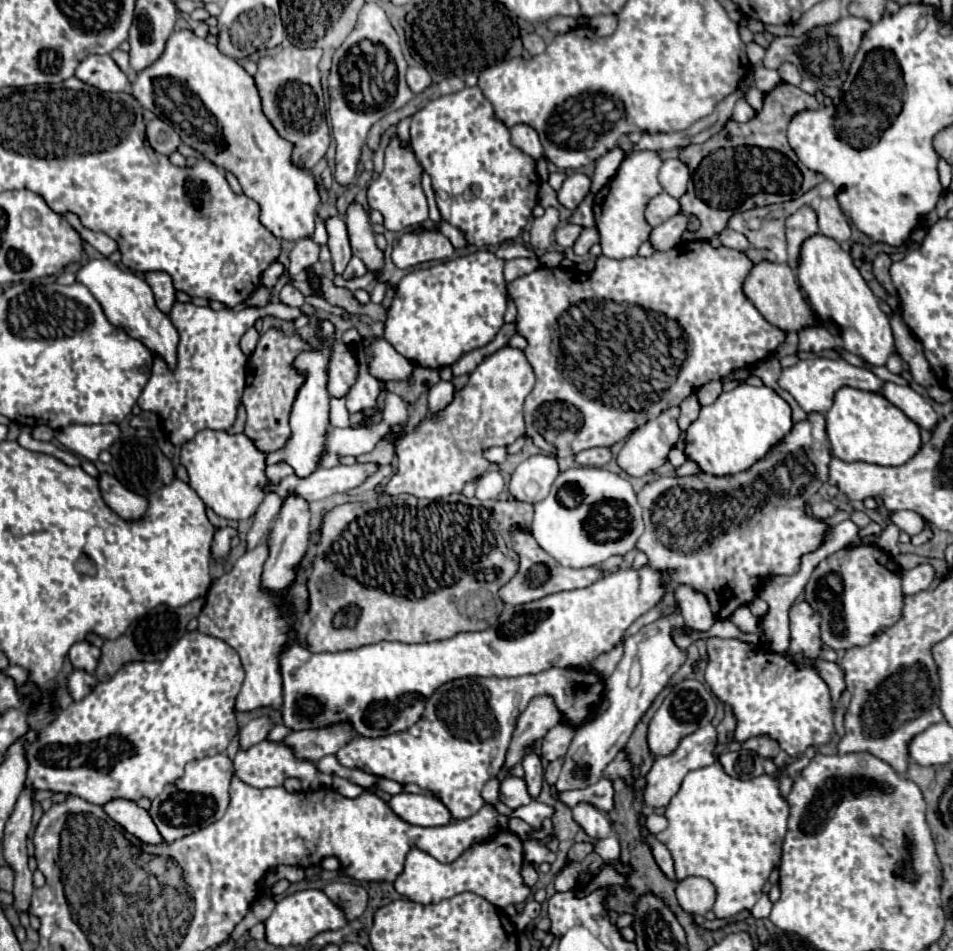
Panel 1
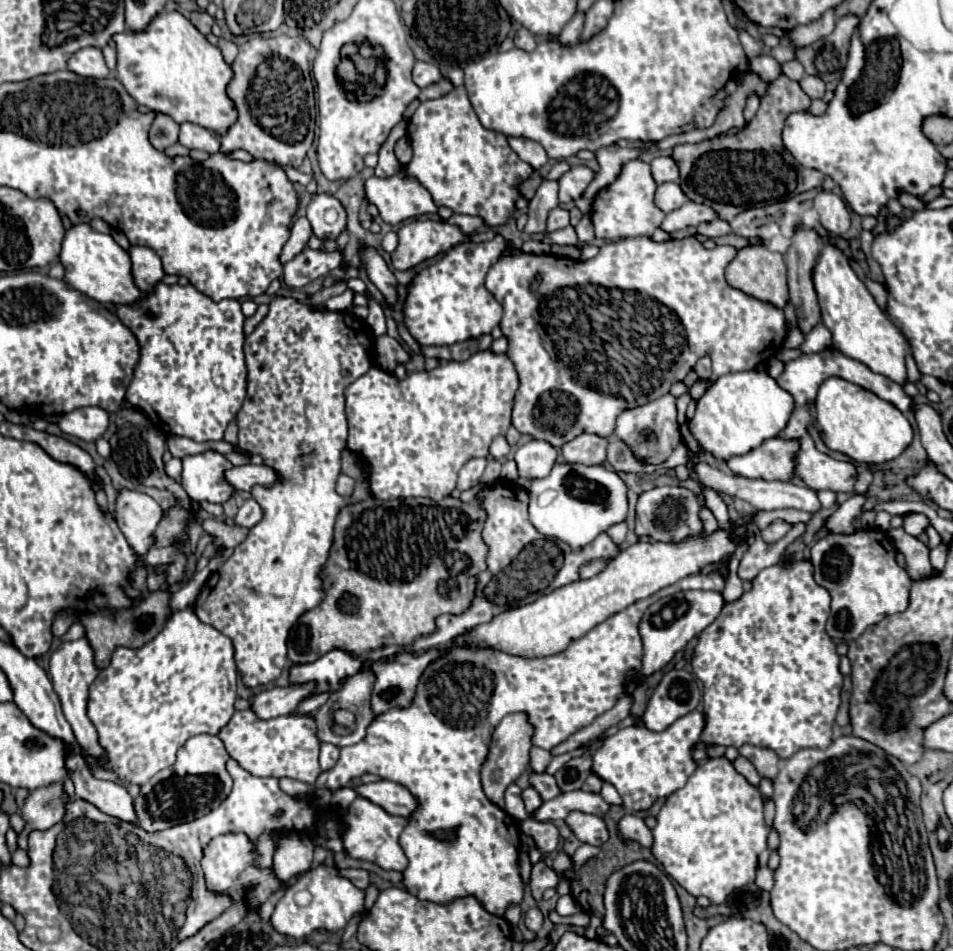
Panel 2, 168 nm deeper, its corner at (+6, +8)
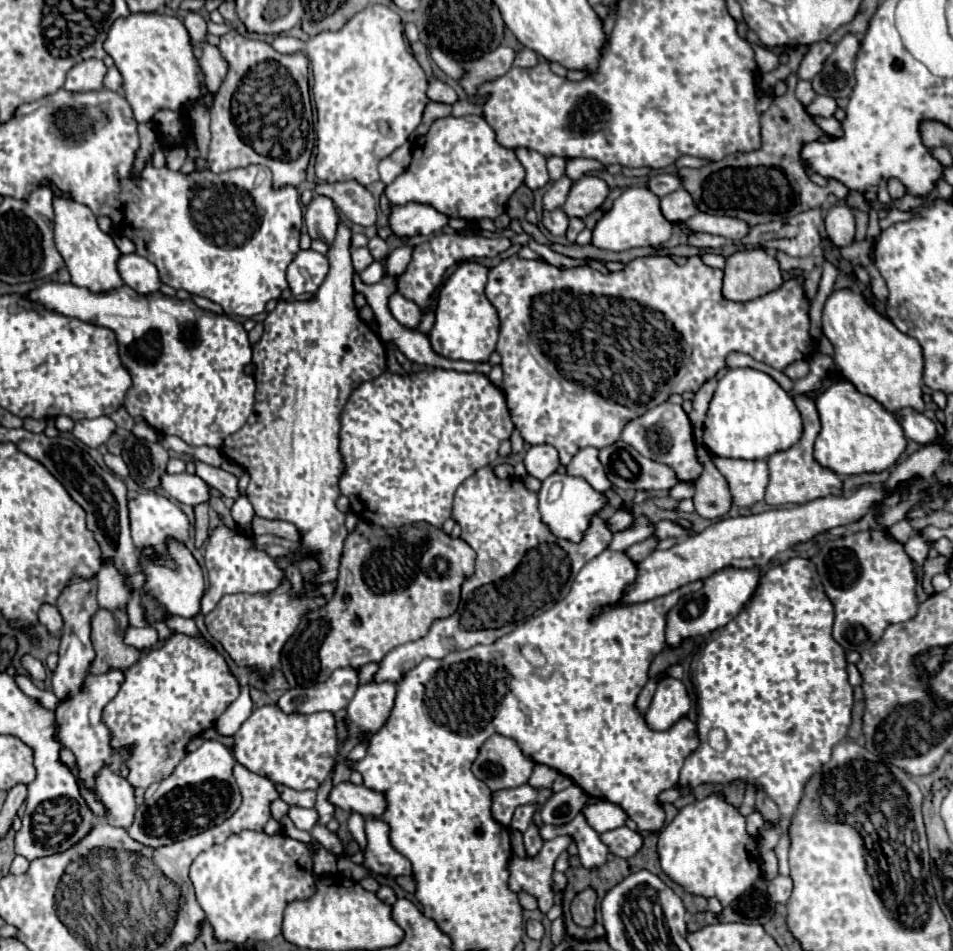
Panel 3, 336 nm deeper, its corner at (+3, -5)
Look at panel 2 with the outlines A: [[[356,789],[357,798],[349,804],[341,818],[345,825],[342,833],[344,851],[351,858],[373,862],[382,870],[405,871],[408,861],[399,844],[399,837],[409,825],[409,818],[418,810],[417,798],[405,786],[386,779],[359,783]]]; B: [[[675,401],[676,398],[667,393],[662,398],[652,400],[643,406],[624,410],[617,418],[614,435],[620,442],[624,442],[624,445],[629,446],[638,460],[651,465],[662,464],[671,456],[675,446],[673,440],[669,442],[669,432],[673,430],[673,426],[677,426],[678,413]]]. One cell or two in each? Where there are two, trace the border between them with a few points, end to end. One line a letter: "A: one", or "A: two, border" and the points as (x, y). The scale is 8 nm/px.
A: two, border (357, 795), (370, 799), (391, 814), (402, 815), (408, 819)
B: one

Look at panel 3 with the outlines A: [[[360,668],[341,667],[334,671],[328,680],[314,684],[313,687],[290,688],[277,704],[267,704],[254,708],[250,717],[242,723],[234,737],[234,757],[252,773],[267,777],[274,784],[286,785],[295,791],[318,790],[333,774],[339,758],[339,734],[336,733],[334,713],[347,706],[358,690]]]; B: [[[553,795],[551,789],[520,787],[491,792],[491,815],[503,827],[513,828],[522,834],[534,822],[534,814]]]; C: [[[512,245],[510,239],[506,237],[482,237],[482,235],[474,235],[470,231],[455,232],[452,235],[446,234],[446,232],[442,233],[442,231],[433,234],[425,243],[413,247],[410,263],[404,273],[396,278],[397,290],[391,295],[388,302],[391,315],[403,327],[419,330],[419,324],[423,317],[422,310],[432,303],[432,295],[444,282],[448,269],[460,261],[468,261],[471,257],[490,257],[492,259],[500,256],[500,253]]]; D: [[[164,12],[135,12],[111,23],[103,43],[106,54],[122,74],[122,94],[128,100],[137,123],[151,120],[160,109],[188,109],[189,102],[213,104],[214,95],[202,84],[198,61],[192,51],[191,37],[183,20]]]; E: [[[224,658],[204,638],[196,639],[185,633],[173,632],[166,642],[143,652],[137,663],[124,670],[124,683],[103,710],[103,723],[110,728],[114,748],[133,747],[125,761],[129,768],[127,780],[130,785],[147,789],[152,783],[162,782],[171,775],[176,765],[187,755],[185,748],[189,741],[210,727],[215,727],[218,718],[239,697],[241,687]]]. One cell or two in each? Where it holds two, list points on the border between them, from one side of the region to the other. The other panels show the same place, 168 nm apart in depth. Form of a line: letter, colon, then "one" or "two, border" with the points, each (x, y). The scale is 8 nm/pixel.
A: two, border (276, 706), (284, 711), (308, 713), (317, 710), (329, 710), (333, 714)
B: two, border (542, 804), (540, 802), (520, 804), (512, 813), (510, 827)
C: two, border (397, 289), (403, 296), (422, 308)
D: one
E: one

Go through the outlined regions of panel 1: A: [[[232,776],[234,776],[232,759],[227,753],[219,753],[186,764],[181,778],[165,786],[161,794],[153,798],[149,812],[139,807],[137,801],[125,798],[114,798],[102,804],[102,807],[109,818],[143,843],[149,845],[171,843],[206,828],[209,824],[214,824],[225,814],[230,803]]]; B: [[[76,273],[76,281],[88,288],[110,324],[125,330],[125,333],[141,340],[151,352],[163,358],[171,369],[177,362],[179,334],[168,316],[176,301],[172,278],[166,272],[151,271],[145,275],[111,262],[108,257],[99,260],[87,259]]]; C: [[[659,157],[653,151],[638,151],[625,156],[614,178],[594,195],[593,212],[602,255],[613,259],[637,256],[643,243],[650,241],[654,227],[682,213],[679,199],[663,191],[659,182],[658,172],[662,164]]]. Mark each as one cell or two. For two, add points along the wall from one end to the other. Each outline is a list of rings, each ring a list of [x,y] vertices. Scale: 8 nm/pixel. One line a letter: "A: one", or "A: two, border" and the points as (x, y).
A: two, border (148, 812), (156, 827), (164, 841)
B: two, border (143, 276), (152, 292), (155, 304), (167, 315)
C: two, border (664, 191), (655, 195), (647, 203), (644, 210), (646, 221), (653, 227)

